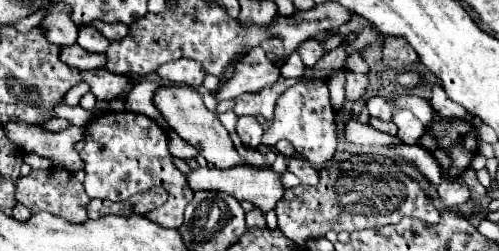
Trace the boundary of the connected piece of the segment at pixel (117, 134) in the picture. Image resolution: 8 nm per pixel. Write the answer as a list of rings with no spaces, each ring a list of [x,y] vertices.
[[[127,110],[97,112],[85,126],[85,148],[81,150],[81,160],[85,162],[85,192],[89,198],[125,202],[133,194],[141,194],[153,186],[163,186],[169,192],[169,200],[163,206],[167,210],[155,210],[149,216],[153,216],[153,222],[159,226],[179,228],[183,224],[183,210],[189,204],[193,190],[189,188],[185,174],[173,164],[167,144],[167,132],[145,114]]]

